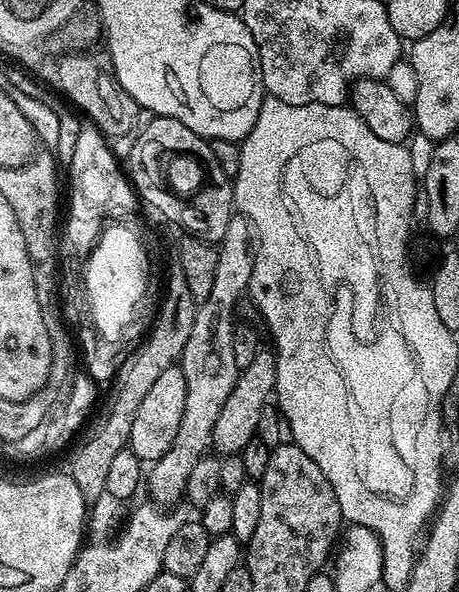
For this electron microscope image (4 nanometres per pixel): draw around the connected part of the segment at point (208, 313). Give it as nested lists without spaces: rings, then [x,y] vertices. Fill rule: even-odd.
[[[235,212],[231,216],[228,232],[224,232],[216,249],[216,281],[212,284],[212,292],[208,292],[206,301],[194,311],[192,336],[188,336],[188,344],[184,344],[180,359],[184,384],[188,384],[188,397],[184,399],[184,416],[180,416],[180,428],[176,428],[172,448],[168,448],[168,452],[164,452],[164,456],[160,456],[158,461],[149,467],[144,478],[145,491],[150,492],[149,499],[164,508],[181,501],[185,495],[188,476],[192,472],[186,454],[198,456],[211,449],[212,428],[216,428],[220,408],[224,408],[224,400],[232,396],[232,388],[238,379],[239,368],[232,352],[232,332],[236,325],[234,305],[241,294],[243,297],[247,293],[256,253],[256,246],[252,241],[252,227],[243,214]]]

